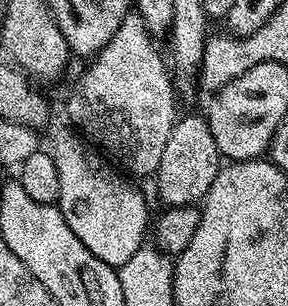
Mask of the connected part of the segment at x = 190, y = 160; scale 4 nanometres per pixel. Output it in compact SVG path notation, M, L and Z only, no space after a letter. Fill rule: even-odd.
M182 115L174 122L174 129L168 135L167 146L164 147L155 173L157 196L162 200L162 205L171 208L200 205L211 190L211 182L215 182L222 164L223 157L215 146L215 137L211 134L208 119L204 115Z

